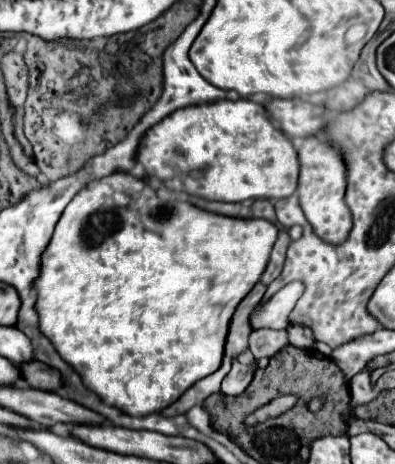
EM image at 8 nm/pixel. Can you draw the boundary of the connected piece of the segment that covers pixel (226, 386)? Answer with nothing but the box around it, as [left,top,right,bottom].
[221,360,253,396]

